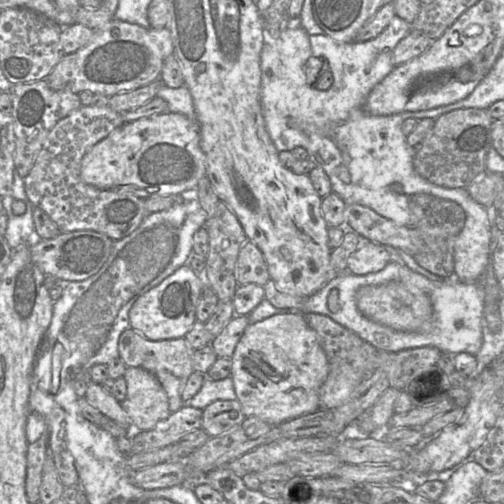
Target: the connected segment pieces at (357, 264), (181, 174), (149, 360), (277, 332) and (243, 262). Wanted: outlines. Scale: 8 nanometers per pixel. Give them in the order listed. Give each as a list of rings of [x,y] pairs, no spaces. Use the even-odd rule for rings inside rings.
[[[363,241],[349,257],[347,267],[354,275],[366,275],[381,271],[390,261],[391,255],[384,246]]]
[[[172,112],[124,123],[85,153],[80,172],[82,180],[89,185],[131,193],[142,199],[152,195],[176,195],[196,189],[198,182],[206,176],[206,158],[200,147],[199,125],[196,120]]]
[[[132,328],[124,330],[118,340],[119,357],[127,367],[141,367],[158,379],[167,394],[171,413],[185,405],[181,393],[189,376],[194,372],[192,366],[194,351],[184,338],[152,341]]]
[[[285,313],[270,316],[262,321],[250,323],[240,340],[238,341],[234,353],[231,357],[231,378],[234,384],[234,391],[238,401],[242,406],[243,414],[246,417],[255,416],[272,426],[279,425],[288,420],[313,413],[319,409],[319,390],[325,382],[329,373],[329,362],[327,356],[319,342],[316,332],[307,324],[303,313]]]
[[[247,240],[241,247],[236,265],[235,279],[238,285],[264,286],[270,279],[267,264],[260,249]]]

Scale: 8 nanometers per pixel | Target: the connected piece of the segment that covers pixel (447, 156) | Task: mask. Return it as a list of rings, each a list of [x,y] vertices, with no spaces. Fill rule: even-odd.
[[[467,108],[448,112],[435,119],[433,129],[423,140],[413,158],[414,170],[427,181],[444,188],[466,188],[486,173],[486,157],[492,147],[491,130],[495,120],[488,109]]]

